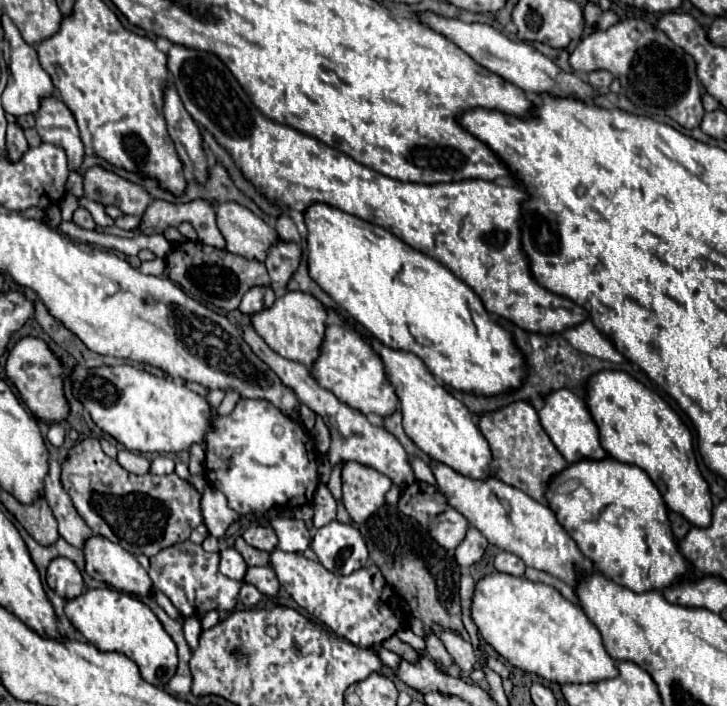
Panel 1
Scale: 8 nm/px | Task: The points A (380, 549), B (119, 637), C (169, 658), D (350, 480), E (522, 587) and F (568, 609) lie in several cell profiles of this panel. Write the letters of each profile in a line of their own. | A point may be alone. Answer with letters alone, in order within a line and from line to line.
A
B C
D
E F

